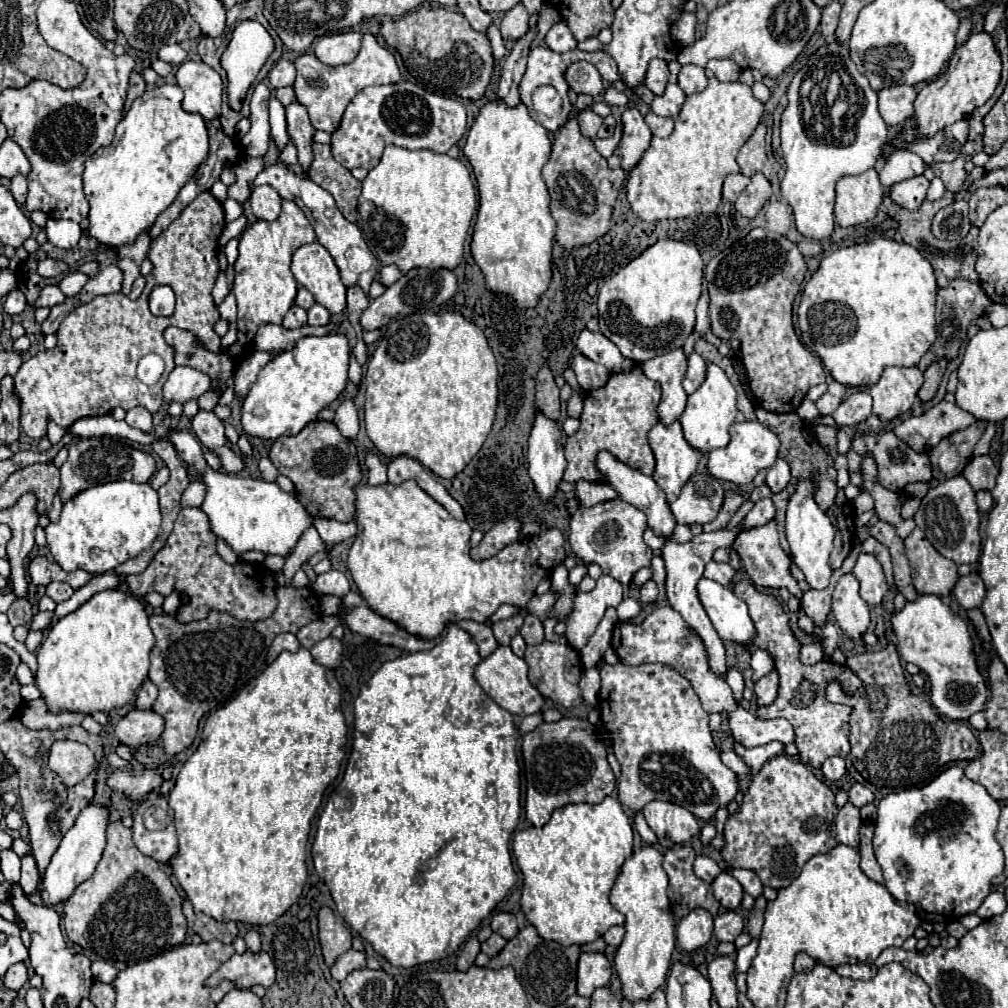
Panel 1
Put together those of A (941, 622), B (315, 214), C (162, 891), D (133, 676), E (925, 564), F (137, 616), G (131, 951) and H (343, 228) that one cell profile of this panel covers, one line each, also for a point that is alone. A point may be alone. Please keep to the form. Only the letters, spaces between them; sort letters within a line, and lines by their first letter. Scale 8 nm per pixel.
A
B H
C G
D F
E

